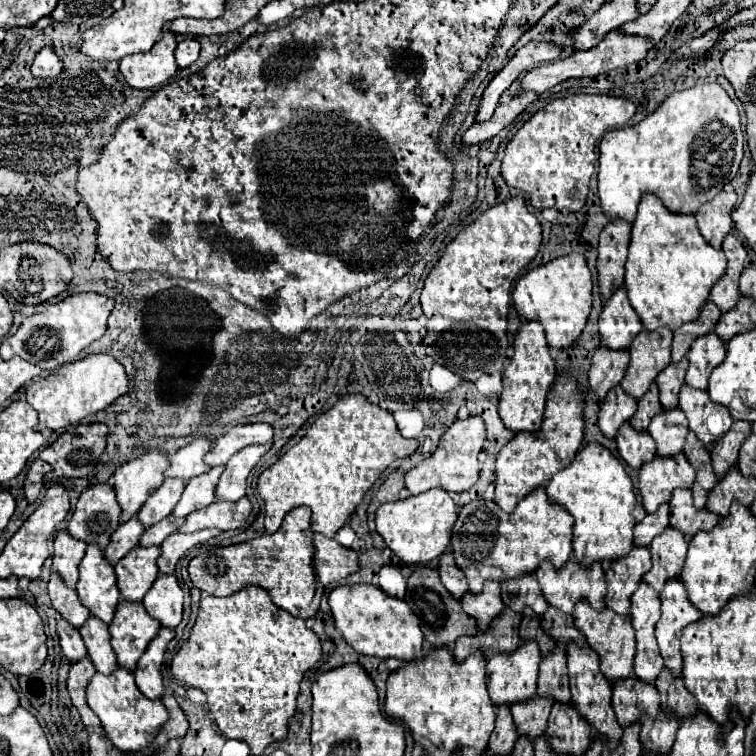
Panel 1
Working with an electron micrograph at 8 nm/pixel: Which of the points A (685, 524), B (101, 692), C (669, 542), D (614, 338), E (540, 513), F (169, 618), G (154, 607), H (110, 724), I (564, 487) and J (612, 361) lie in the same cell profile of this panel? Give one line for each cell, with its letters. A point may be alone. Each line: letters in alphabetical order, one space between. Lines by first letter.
A
B H
C
D
E
F G
I
J

